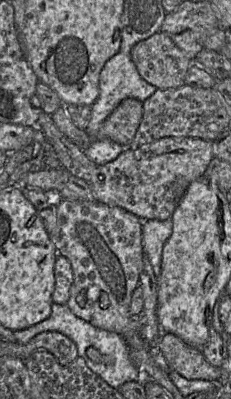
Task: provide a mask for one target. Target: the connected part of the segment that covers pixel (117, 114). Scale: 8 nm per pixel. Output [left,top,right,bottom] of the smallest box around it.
[94,99,143,146]

